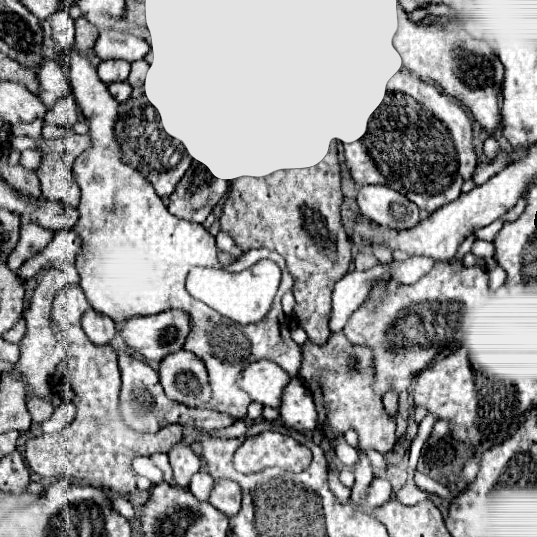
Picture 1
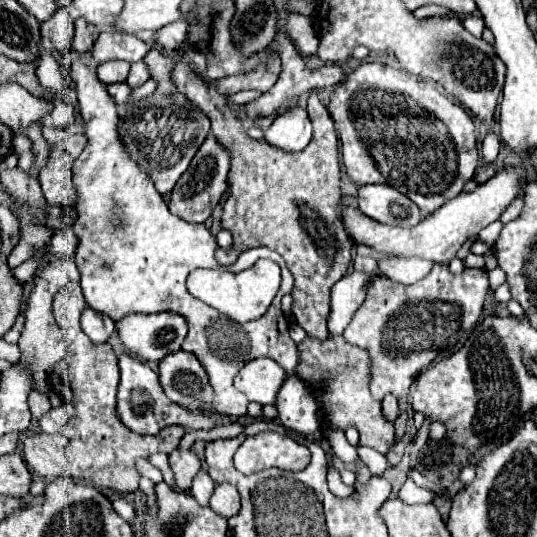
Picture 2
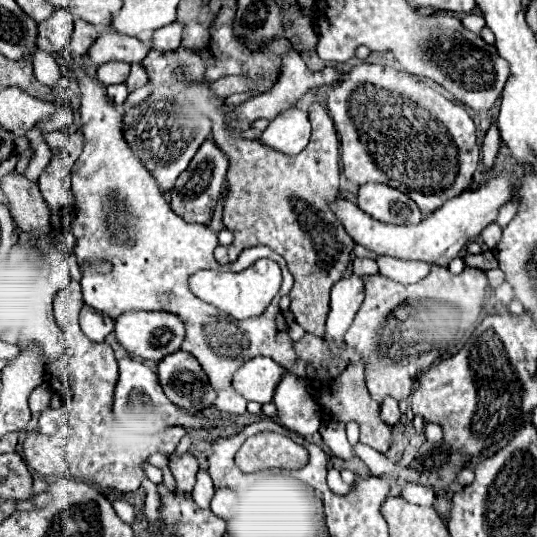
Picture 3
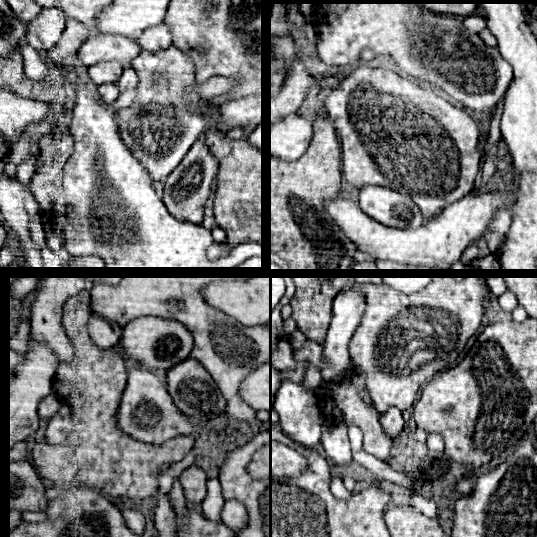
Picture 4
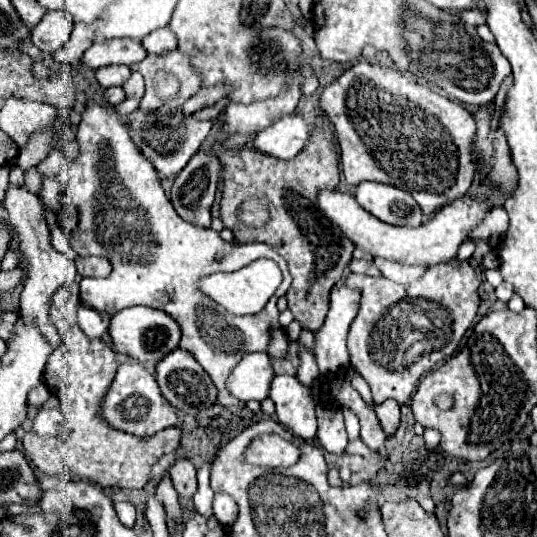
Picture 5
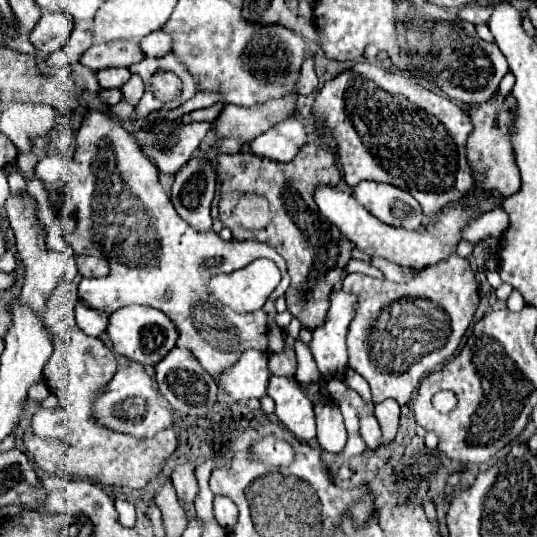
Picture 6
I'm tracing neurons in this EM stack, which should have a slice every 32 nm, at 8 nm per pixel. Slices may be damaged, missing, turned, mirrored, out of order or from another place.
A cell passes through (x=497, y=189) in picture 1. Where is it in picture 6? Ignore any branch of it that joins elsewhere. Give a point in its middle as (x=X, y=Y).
(x=409, y=249)

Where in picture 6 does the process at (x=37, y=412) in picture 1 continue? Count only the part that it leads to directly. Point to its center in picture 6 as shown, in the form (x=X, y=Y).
(x=38, y=391)

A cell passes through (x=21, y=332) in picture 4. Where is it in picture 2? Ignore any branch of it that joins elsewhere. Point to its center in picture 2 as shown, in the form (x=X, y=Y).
(x=13, y=335)

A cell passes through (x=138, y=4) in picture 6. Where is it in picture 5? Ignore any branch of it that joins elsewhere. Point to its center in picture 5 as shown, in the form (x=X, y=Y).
(x=143, y=3)

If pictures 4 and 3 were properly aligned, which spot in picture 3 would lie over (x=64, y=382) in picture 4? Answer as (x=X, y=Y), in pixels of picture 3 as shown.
(x=54, y=373)

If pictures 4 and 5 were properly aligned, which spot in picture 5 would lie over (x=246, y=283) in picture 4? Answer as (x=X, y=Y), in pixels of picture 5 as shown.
(x=236, y=274)

